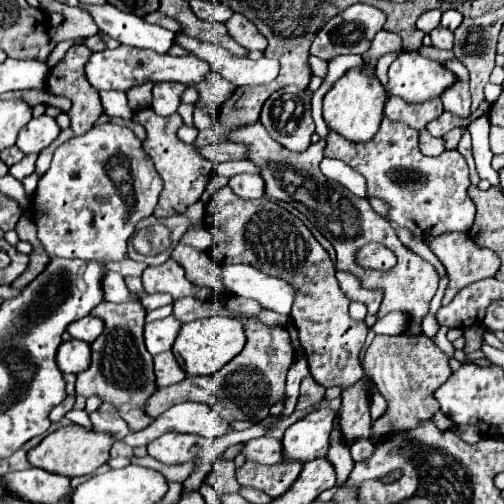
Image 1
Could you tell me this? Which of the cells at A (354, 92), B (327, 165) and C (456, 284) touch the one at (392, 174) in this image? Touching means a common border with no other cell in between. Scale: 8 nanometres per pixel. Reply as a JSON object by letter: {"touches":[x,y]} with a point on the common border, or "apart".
{"A":{"touches":[357,141]},"B":{"touches":[352,169]},"C":{"touches":[445,233]}}

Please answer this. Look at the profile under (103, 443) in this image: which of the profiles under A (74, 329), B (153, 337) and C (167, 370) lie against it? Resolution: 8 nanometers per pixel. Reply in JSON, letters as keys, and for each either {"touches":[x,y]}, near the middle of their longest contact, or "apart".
{"A":"apart","B":"apart","C":"apart"}

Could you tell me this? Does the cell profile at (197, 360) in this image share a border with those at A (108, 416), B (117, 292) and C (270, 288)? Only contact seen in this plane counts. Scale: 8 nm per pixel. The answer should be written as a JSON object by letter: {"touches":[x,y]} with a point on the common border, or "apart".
{"A":"apart","B":"apart","C":"apart"}

